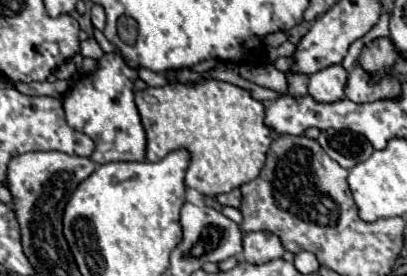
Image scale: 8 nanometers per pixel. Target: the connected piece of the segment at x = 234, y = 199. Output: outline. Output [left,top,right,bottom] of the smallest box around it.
[215,189,241,207]

